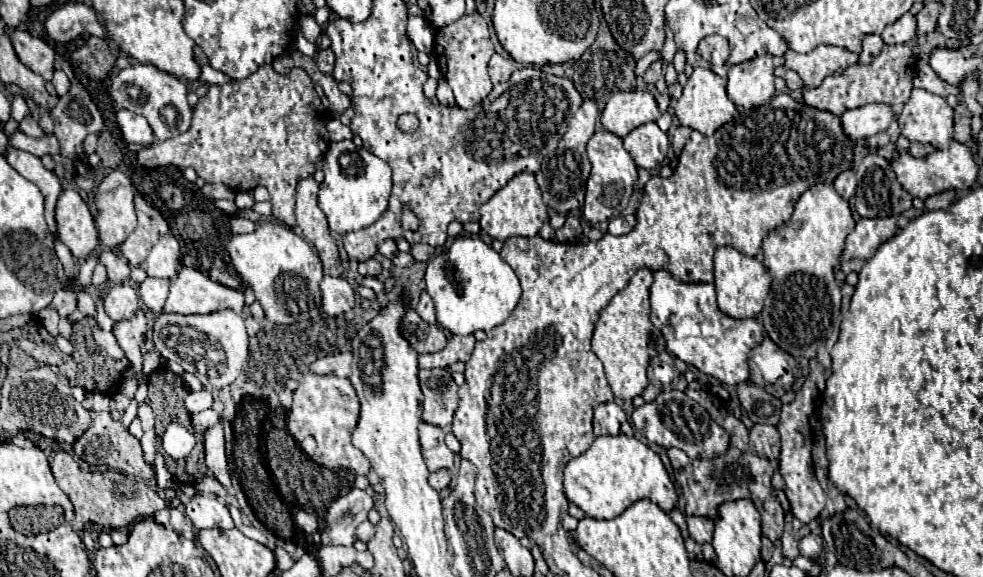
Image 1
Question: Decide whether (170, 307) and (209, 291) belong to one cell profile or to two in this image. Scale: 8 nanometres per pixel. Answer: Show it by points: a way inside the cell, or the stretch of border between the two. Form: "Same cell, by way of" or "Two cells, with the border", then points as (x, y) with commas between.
Same cell, by way of (190, 301)

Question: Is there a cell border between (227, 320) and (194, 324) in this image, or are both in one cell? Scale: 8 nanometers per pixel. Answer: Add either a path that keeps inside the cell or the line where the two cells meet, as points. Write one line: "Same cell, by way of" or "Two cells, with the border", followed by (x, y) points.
Same cell, by way of (210, 323)

